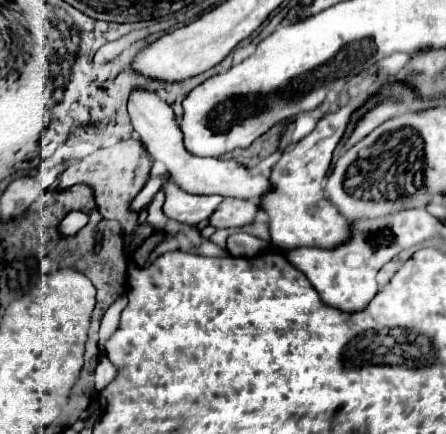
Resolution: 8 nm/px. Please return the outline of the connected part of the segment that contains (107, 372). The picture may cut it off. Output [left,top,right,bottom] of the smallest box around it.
[96,357,118,391]

